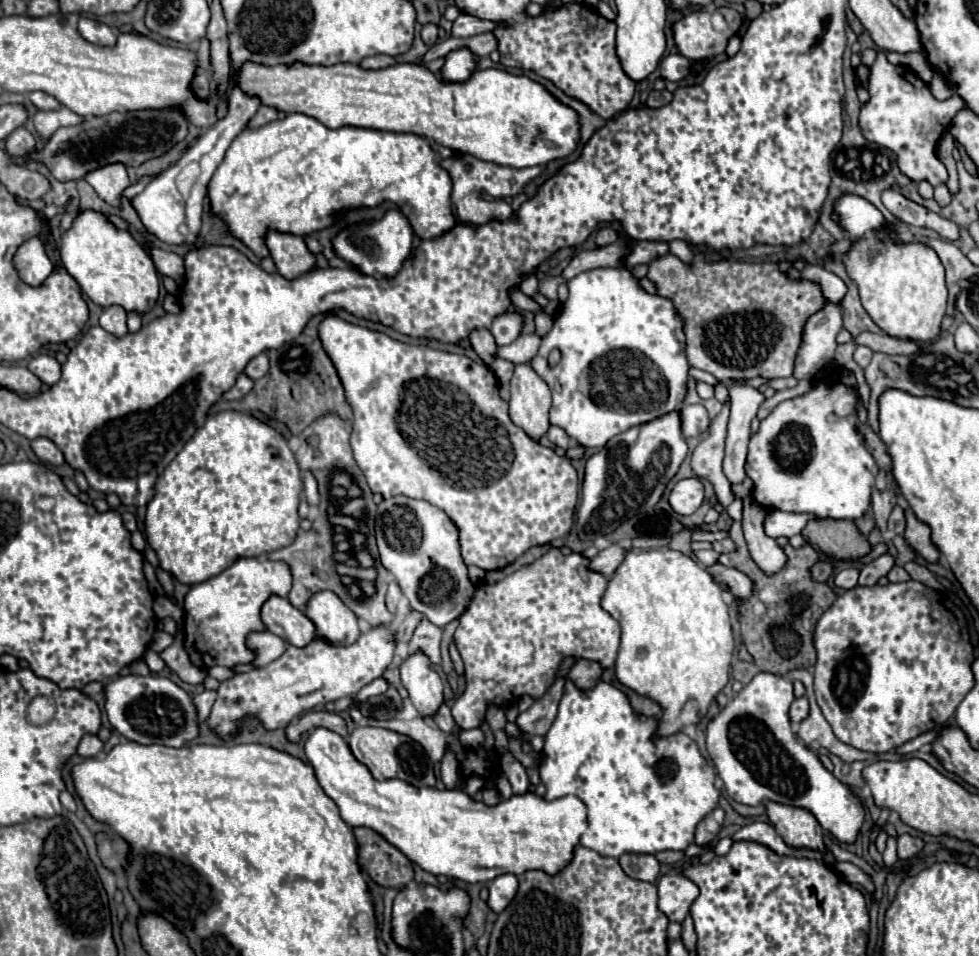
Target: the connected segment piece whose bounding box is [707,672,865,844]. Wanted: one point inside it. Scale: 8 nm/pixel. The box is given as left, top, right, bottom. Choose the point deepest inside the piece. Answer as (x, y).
(751, 744)

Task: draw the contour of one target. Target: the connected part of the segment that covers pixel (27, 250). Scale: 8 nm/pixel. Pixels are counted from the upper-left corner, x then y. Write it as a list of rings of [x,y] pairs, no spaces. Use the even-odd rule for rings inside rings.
[[[33,236],[27,238],[15,252],[13,256],[13,266],[21,278],[21,282],[25,282],[27,286],[41,286],[45,282],[45,278],[49,278],[49,274],[53,272],[53,262],[49,260],[43,242]]]

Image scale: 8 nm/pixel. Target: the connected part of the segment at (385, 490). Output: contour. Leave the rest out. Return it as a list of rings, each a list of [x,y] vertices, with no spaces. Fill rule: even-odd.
[[[325,314],[325,318],[319,322],[319,338],[321,338],[321,344],[325,346],[325,352],[329,354],[337,374],[339,374],[339,378],[341,378],[341,384],[345,388],[345,398],[349,398],[349,404],[353,410],[353,430],[351,430],[353,458],[355,458],[357,466],[361,468],[363,476],[367,478],[371,492],[379,492],[383,498],[405,494],[409,498],[427,500],[433,506],[445,510],[445,514],[455,522],[455,526],[459,530],[459,546],[461,546],[463,562],[467,566],[469,564],[479,566],[483,570],[505,568],[515,558],[519,558],[527,548],[537,546],[537,544],[545,544],[545,542],[551,542],[555,538],[563,538],[569,534],[571,526],[573,526],[577,498],[579,498],[577,472],[567,458],[561,458],[551,448],[545,448],[539,442],[531,440],[519,426],[515,426],[511,422],[509,412],[507,412],[507,402],[503,402],[499,398],[499,382],[491,374],[491,370],[485,368],[485,364],[477,364],[467,356],[435,350],[435,348],[429,348],[423,344],[405,344],[405,342],[389,338],[383,332],[349,324],[335,314]]]

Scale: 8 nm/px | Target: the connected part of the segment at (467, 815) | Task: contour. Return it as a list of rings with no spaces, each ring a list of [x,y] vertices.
[[[313,728],[305,740],[305,756],[311,764],[317,782],[323,792],[337,804],[341,818],[351,826],[365,826],[381,834],[389,844],[401,850],[411,862],[419,864],[423,870],[461,882],[487,882],[501,874],[523,874],[525,870],[545,870],[547,874],[557,874],[573,858],[573,848],[579,844],[581,834],[587,830],[587,808],[575,796],[565,796],[553,802],[529,792],[521,796],[511,796],[497,806],[485,806],[475,802],[463,790],[437,790],[437,788],[417,788],[405,780],[375,780],[369,768],[355,760],[347,742],[327,728]]]

